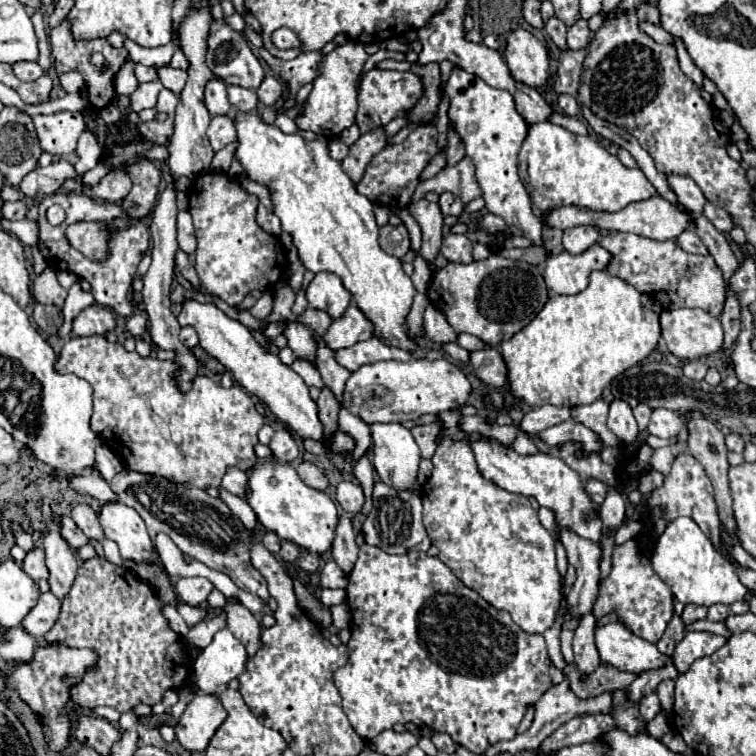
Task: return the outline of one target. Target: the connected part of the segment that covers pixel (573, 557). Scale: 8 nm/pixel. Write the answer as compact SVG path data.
M563 533L563 545L569 563L577 569L577 581L565 595L567 611L563 621L571 621L593 611L593 603L599 593L601 547L595 541L575 537L575 533Z

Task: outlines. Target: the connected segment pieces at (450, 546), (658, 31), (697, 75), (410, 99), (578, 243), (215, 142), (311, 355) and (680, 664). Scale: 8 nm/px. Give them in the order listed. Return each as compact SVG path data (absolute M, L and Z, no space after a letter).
M441 435L431 463L433 473L425 485L423 497L423 525L431 543L439 549L439 559L463 585L475 589L495 609L509 611L511 619L525 633L543 635L553 627L563 599L561 575L555 563L555 537L541 527L537 511L531 507L527 497L507 493L481 475L475 455L465 439L455 441L449 435Z
M641 21L641 23L639 23L639 29L641 29L643 33L647 33L651 39L655 39L657 43L673 43L673 37L671 37L661 25L653 25L653 23Z
M675 37L675 49L677 49L677 55L679 55L681 71L683 71L691 81L695 81L695 83L701 87L703 73L701 73L701 69L693 63L693 59L689 57L689 53L687 53L687 49L685 49L685 45L683 45L683 41L681 41L679 37Z
M371 69L369 73L363 75L361 85L359 85L359 109L357 109L357 125L361 133L367 133L379 125L387 125L391 119L397 115L407 113L417 99L421 97L423 87L417 75L411 71L381 71L381 69Z
M571 227L563 233L563 247L571 255L585 253L591 245L595 245L599 239L597 227Z
M217 115L211 119L209 129L207 129L207 137L211 141L213 151L223 149L225 145L235 141L235 125L231 125L231 117L227 115Z
M287 321L283 333L287 339L287 347L293 351L295 359L303 359L315 365L317 359L317 341L315 331L299 321Z
M689 631L689 633L685 633L683 641L677 643L671 659L677 667L677 671L685 673L695 659L713 655L725 643L727 643L727 639L721 637L721 635L713 635L713 633L707 633L707 631Z

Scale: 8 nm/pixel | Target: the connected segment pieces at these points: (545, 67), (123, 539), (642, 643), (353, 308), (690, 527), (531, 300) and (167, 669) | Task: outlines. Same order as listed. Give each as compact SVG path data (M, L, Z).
M515 29L507 37L505 61L515 81L541 87L549 77L549 57L545 45L527 29Z
M119 501L103 505L99 521L105 535L119 545L123 559L145 565L161 565L161 557L147 533L143 519L135 513L135 509Z
M617 621L595 627L595 645L603 663L631 673L657 669L669 659L661 655L653 643L633 635Z
M351 303L349 309L343 313L343 317L335 319L321 339L331 351L339 351L359 341L371 339L371 335L373 335L371 321L367 321L365 315L359 311L359 307Z
M677 517L667 525L651 549L651 565L655 573L671 585L673 595L683 605L731 605L735 601L741 601L749 591L739 581L735 567L721 555L719 549L713 547L709 537L699 529L699 525L695 525L695 521L691 521L691 517Z
M491 253L487 259L483 261L473 261L469 265L463 263L447 263L447 267L443 267L441 271L435 271L433 265L429 265L429 269L433 271L433 279L429 285L429 299L431 303L445 313L449 325L457 331L457 333L471 333L475 337L479 337L481 341L505 341L511 339L519 329L523 329L531 319L537 317L537 313L543 309L543 305L549 299L549 291L545 287L543 275L541 275L541 267L529 265L525 261L513 261L513 259L505 259L499 253Z
M101 557L83 561L71 591L63 599L57 623L43 637L45 645L59 643L71 649L89 647L97 653L95 665L91 665L69 691L75 705L87 709L109 705L125 713L139 703L155 705L167 689L179 689L187 683L191 677L187 645L169 629L159 607L161 601L153 589L137 581L131 571L111 565Z

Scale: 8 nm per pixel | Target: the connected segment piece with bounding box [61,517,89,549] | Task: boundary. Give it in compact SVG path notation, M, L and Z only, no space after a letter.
M63 517L61 525L63 525L61 533L63 533L65 541L67 541L73 549L79 549L79 547L83 547L83 545L89 543L89 539L83 535L83 531L75 525L75 521L73 521L71 517Z

